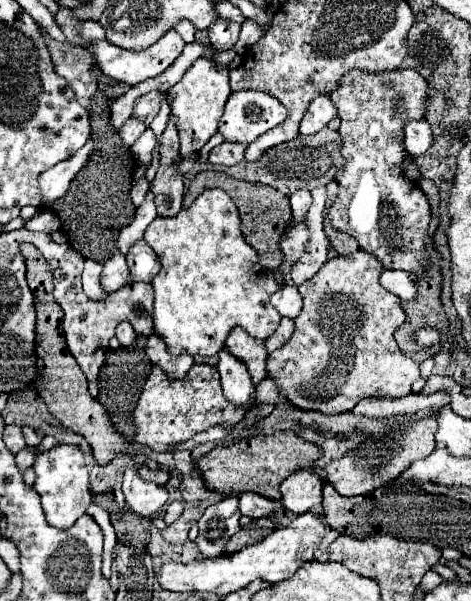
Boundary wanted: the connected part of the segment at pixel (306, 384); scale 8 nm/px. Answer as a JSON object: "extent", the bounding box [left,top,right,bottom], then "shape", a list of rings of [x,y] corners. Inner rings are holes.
{"extent":[266,250,420,414],"shape":[[[364,250],[348,256],[330,258],[310,280],[298,286],[302,296],[302,312],[294,318],[294,334],[268,356],[266,374],[292,406],[302,410],[318,410],[324,414],[350,412],[366,398],[404,398],[412,390],[412,382],[420,376],[418,364],[404,356],[394,340],[394,332],[406,322],[400,298],[380,286],[384,266]]]}

